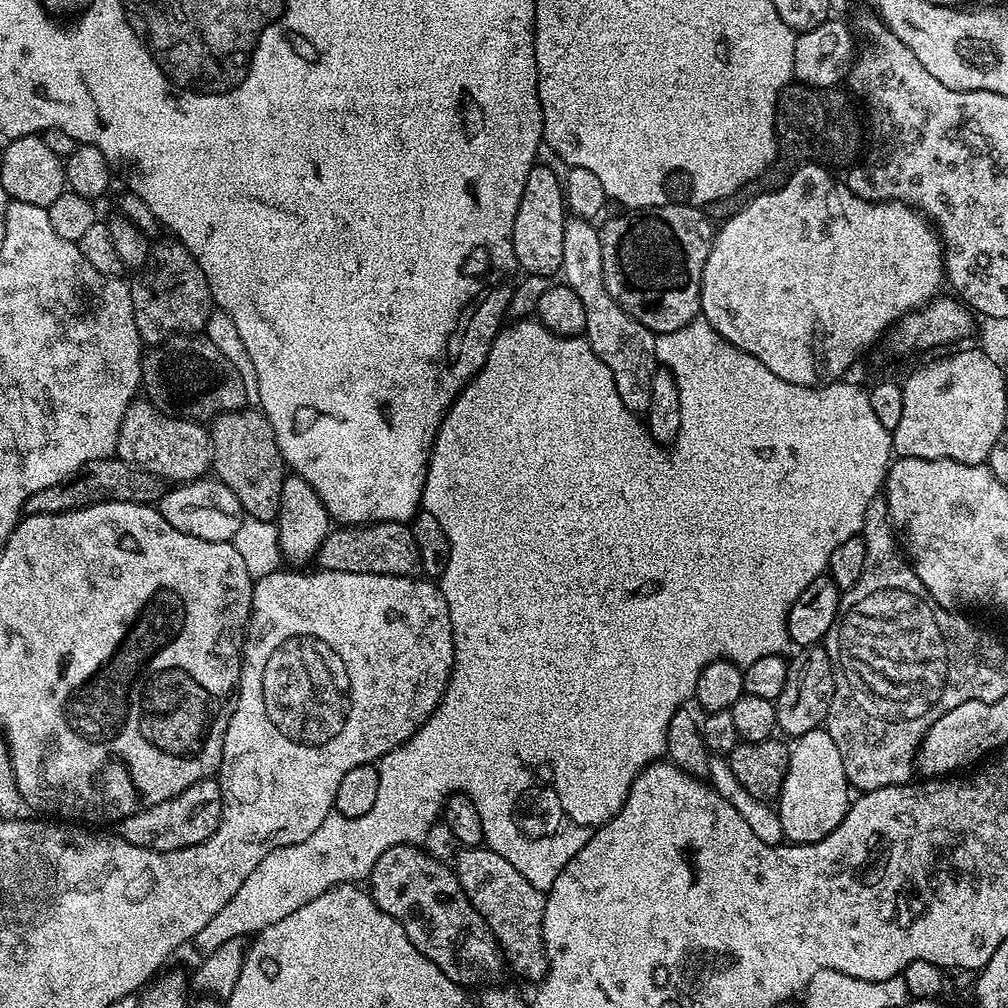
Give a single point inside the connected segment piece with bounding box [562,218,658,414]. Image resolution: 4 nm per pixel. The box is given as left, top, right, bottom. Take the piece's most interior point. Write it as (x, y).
(627, 348)

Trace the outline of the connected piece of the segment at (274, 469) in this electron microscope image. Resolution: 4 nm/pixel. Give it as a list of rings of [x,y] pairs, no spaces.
[[[259,410],[223,412],[211,421],[212,466],[215,479],[221,480],[238,498],[249,517],[275,521],[280,514],[282,482],[286,465],[270,422]]]

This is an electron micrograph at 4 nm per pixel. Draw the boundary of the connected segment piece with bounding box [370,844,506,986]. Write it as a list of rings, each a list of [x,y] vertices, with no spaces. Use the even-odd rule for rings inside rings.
[[[395,844],[380,854],[378,862],[374,862],[370,877],[370,895],[374,903],[390,918],[394,918],[406,930],[406,938],[414,942],[414,946],[423,956],[430,958],[446,978],[450,978],[458,986],[469,986],[468,984],[480,984],[492,982],[500,972],[500,967],[505,967],[506,961],[503,952],[500,951],[490,926],[474,910],[470,898],[462,890],[455,871],[448,868],[440,860],[435,860],[428,852],[423,852],[416,844]]]

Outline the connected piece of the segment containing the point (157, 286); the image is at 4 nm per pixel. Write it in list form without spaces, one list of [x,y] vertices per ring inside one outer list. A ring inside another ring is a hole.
[[[175,238],[167,239],[151,245],[148,263],[139,269],[140,277],[131,285],[134,322],[141,341],[148,346],[159,346],[172,336],[203,333],[214,311],[202,266],[198,266],[186,245]]]

